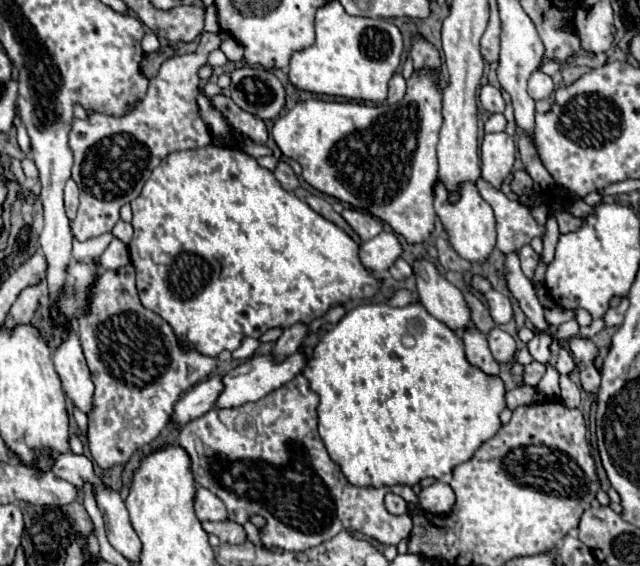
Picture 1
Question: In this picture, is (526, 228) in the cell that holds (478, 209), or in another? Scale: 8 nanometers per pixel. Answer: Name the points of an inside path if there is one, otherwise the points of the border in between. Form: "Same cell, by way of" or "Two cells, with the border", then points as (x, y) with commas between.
Two cells, with the border (475, 183), (476, 188), (480, 193), (480, 196), (492, 207), (495, 216), (497, 230), (496, 247)

